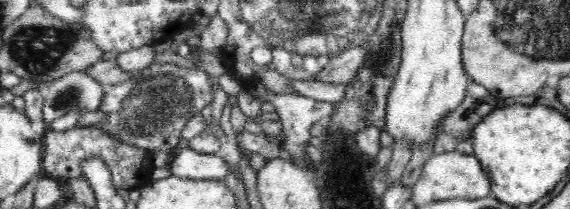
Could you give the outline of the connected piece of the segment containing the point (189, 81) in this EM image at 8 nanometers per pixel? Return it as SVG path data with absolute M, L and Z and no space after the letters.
M156 63L134 71L134 79L112 87L110 93L103 95L98 111L106 111L108 121L102 123L99 129L151 153L164 150L172 154L188 121L211 105L214 95L210 78L198 68L186 69L170 63Z

